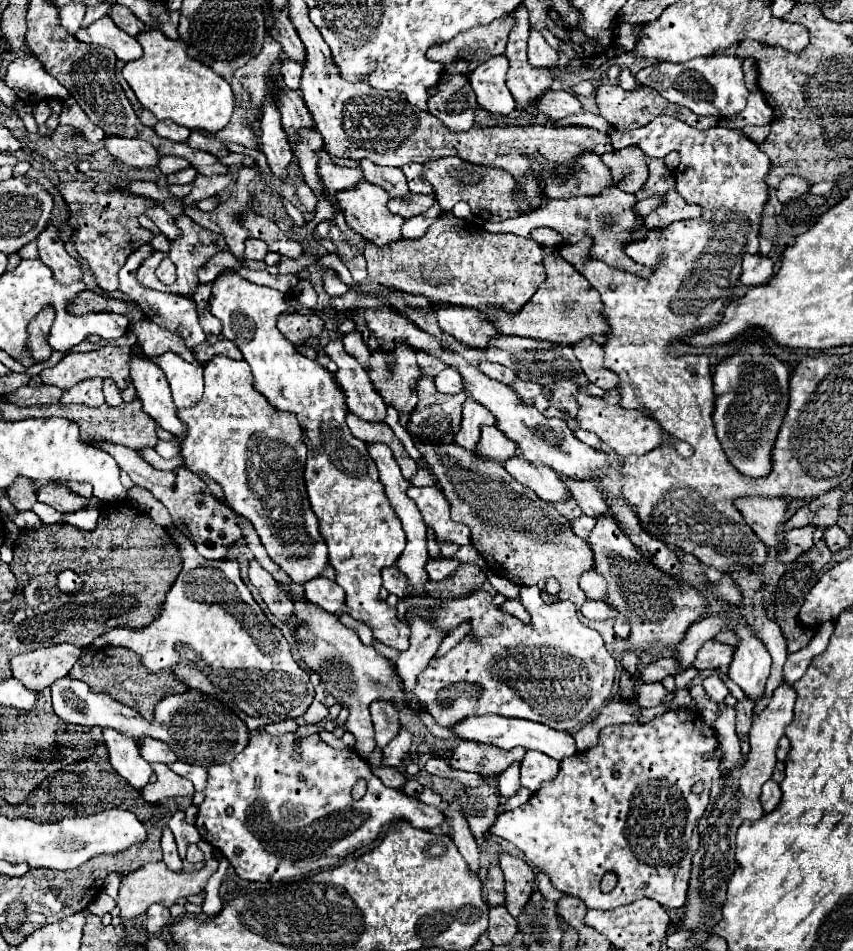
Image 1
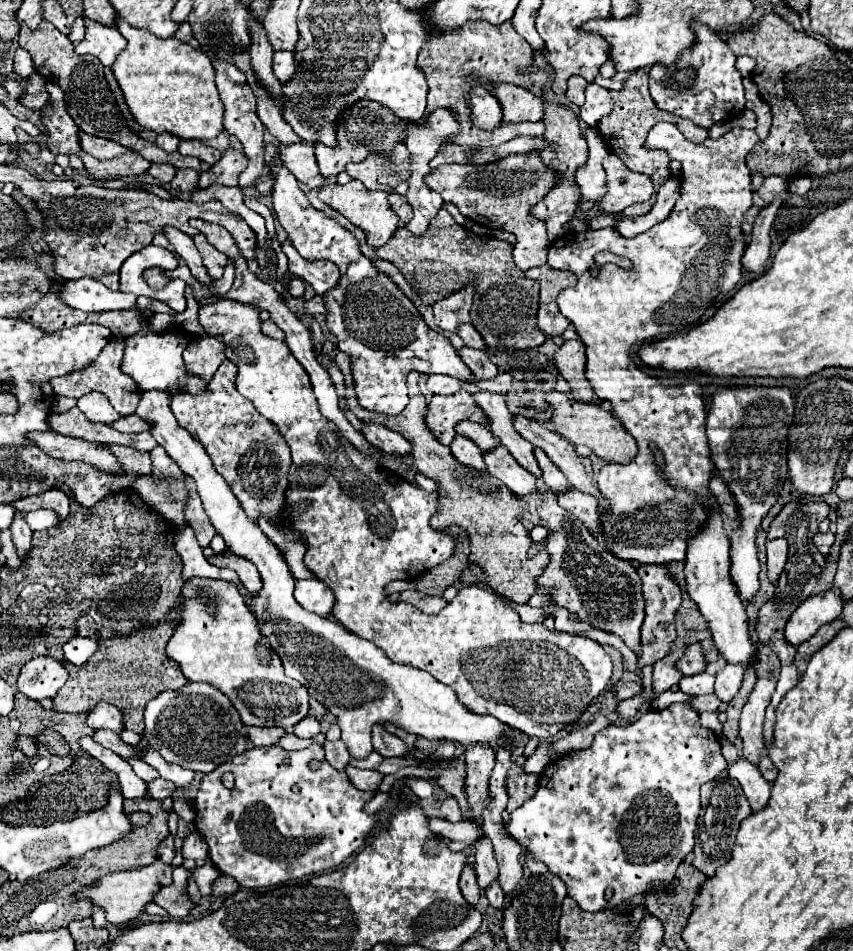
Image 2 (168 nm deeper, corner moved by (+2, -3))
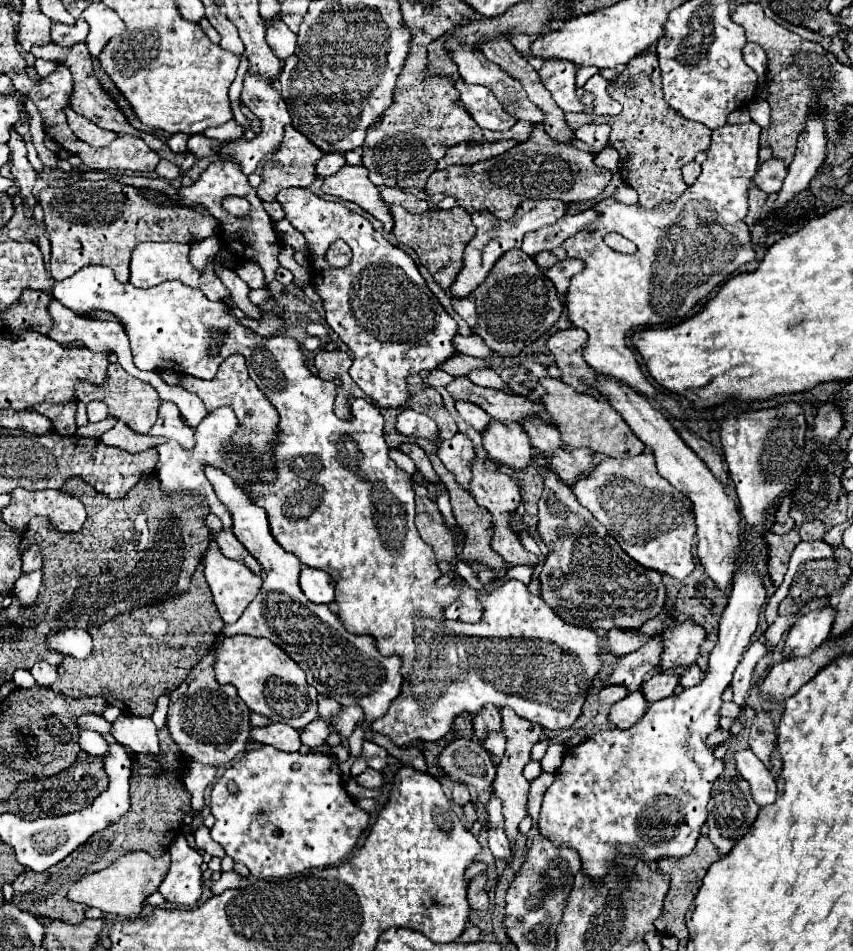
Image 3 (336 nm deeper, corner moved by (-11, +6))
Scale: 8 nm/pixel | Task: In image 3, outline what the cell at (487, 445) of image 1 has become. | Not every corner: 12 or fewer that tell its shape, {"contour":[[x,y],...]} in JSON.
{"contour":[[455,401],[465,423],[483,431],[491,419],[475,403]]}

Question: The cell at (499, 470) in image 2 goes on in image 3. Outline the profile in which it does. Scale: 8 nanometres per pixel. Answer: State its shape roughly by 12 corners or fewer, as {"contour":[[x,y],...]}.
{"contour":[[489,421],[483,449],[507,467],[531,465],[515,421]]}

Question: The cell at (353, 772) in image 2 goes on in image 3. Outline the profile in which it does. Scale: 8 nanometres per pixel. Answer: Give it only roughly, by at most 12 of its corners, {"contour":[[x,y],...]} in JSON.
{"contour":[[365,769],[355,777],[357,785],[373,789],[383,783],[381,773]]}

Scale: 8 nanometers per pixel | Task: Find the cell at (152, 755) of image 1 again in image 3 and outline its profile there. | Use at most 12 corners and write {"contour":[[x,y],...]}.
{"contour":[[79,715],[75,723],[81,731],[111,731],[111,723],[101,715]]}

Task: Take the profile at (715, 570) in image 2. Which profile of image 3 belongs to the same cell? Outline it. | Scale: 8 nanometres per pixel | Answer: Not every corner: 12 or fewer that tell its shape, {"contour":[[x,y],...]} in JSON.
{"contour":[[609,375],[597,391],[693,503],[697,555],[729,587],[741,515],[725,485],[647,397]]}

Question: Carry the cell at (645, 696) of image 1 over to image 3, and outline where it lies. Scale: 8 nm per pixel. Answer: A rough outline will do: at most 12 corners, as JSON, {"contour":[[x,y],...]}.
{"contour":[[641,691],[611,705],[609,721],[629,729],[641,719],[647,701]]}

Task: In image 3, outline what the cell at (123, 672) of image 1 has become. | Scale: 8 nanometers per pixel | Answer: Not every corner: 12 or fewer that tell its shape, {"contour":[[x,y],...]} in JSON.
{"contour":[[203,563],[187,593],[89,629],[51,689],[151,717],[223,621]]}

